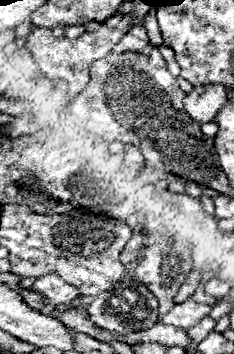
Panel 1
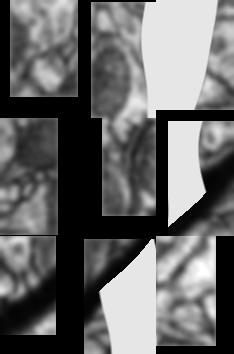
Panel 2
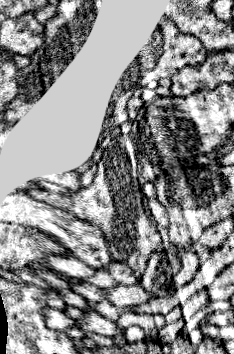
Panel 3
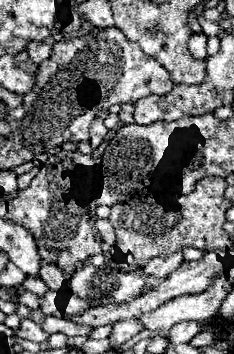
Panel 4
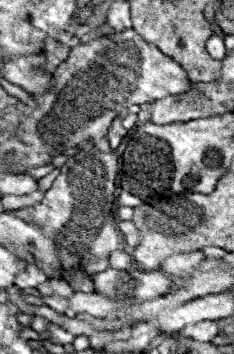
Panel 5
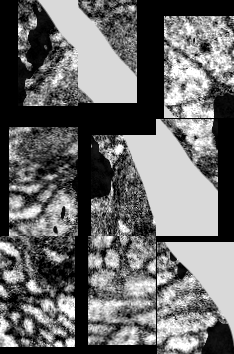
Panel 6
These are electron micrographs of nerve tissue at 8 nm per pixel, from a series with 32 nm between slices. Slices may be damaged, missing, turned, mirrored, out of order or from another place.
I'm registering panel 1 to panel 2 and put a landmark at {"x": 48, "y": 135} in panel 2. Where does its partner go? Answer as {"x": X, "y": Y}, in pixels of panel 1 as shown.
{"x": 179, "y": 144}

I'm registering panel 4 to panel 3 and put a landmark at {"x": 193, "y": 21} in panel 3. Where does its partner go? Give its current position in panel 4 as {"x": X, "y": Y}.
{"x": 162, "y": 50}

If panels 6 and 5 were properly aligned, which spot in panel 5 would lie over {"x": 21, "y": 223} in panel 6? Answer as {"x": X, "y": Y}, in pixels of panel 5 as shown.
{"x": 24, "y": 209}

